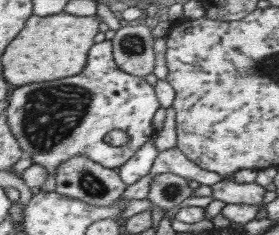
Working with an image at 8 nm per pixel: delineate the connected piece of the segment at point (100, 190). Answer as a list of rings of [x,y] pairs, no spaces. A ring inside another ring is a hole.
[[[82,153],[59,164],[53,175],[55,192],[99,207],[116,203],[126,188],[117,173],[91,161]]]

